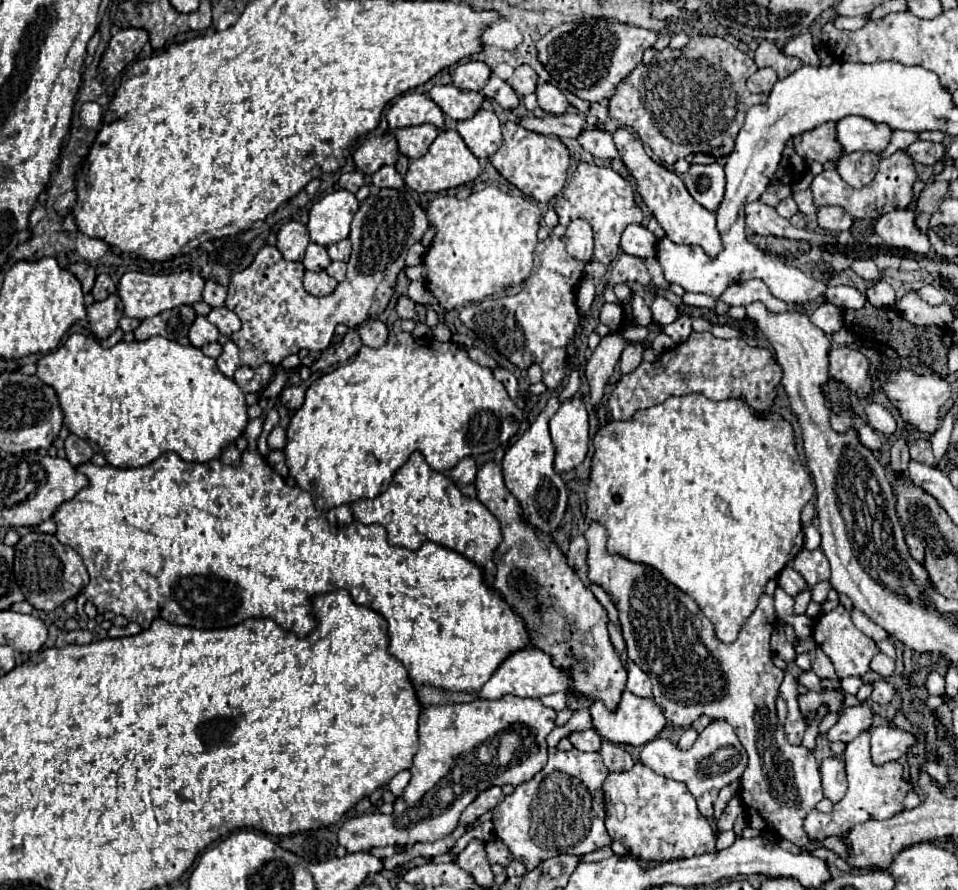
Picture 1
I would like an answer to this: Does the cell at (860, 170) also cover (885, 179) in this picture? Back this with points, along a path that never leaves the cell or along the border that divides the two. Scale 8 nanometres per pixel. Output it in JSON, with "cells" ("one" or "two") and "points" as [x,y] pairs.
{"cells":"two","points":[[836,169],[841,179],[849,187],[862,189],[875,178],[880,160]]}

